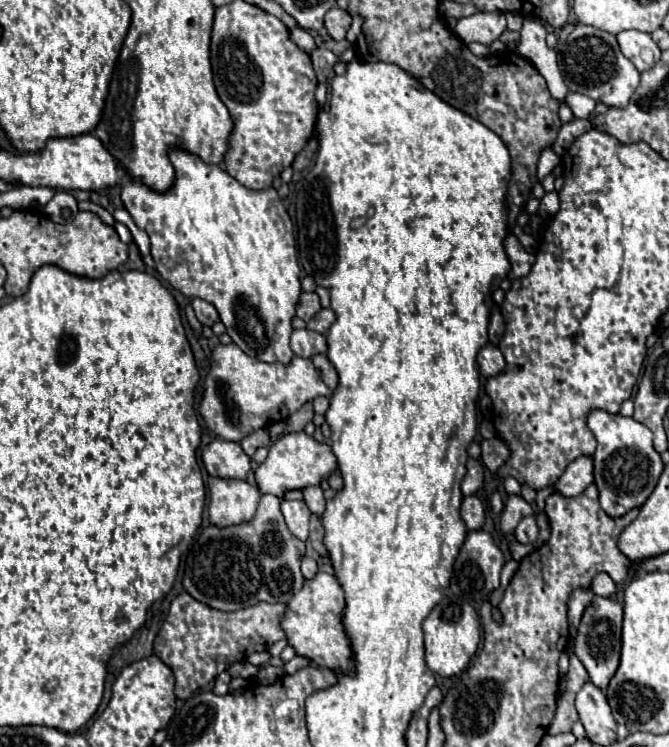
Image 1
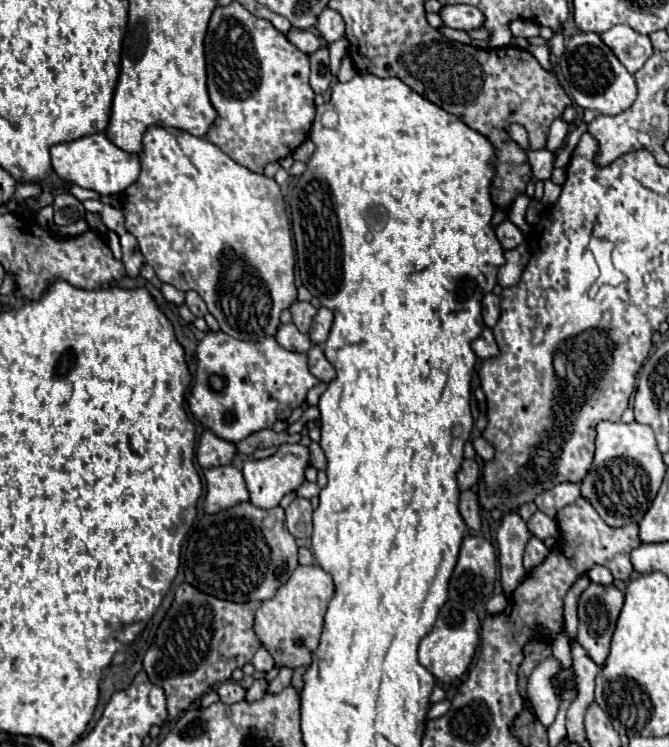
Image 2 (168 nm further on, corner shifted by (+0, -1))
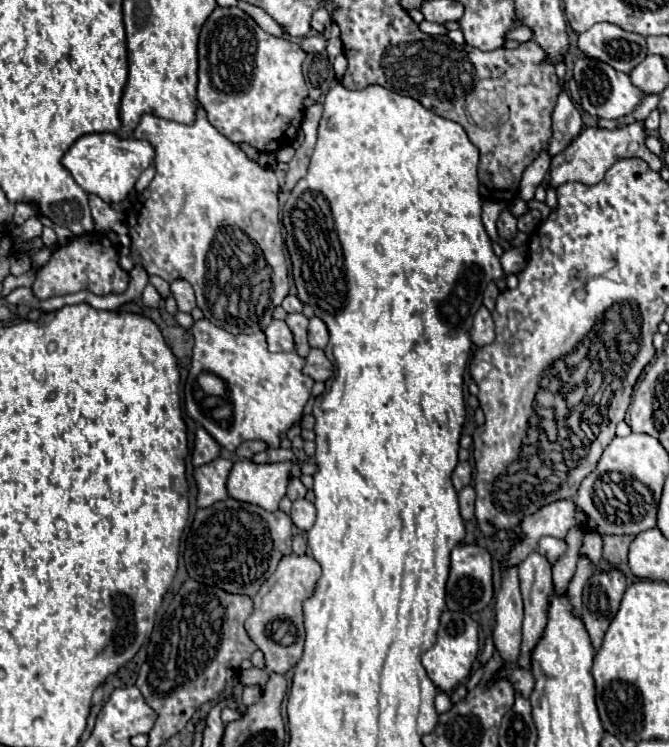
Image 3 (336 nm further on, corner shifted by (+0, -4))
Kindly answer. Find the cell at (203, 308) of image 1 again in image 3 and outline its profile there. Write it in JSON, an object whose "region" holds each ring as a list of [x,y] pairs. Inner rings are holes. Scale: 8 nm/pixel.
{"region":[[[177,280],[177,282],[171,282],[171,294],[177,302],[177,308],[181,312],[191,312],[197,304],[195,304],[195,294],[193,294],[193,288],[189,282],[185,280]]]}

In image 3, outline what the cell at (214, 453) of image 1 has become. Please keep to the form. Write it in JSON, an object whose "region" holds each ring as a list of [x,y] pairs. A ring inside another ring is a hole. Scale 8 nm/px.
{"region":[[[199,428],[195,434],[195,446],[193,446],[193,466],[201,466],[207,464],[211,460],[215,460],[221,452],[221,446],[213,440],[213,436],[209,436],[205,432],[205,428]]]}

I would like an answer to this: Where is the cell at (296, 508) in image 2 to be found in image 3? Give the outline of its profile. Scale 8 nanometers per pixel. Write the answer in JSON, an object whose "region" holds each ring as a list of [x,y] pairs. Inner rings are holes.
{"region":[[[305,498],[295,500],[293,508],[291,508],[291,520],[299,530],[307,532],[315,522],[315,506],[313,506],[313,502],[309,502]]]}

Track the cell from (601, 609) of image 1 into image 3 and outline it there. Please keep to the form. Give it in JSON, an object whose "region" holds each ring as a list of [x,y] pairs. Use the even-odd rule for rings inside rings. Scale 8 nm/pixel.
{"region":[[[617,568],[593,574],[583,588],[581,618],[587,626],[595,650],[601,648],[605,630],[619,610],[625,588],[625,576]]]}

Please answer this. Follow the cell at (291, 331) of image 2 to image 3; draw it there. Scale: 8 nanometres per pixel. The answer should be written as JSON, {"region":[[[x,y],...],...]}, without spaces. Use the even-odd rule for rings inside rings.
{"region":[[[273,320],[265,328],[265,336],[267,336],[269,350],[273,350],[273,352],[293,352],[295,350],[293,334],[283,320]]]}

